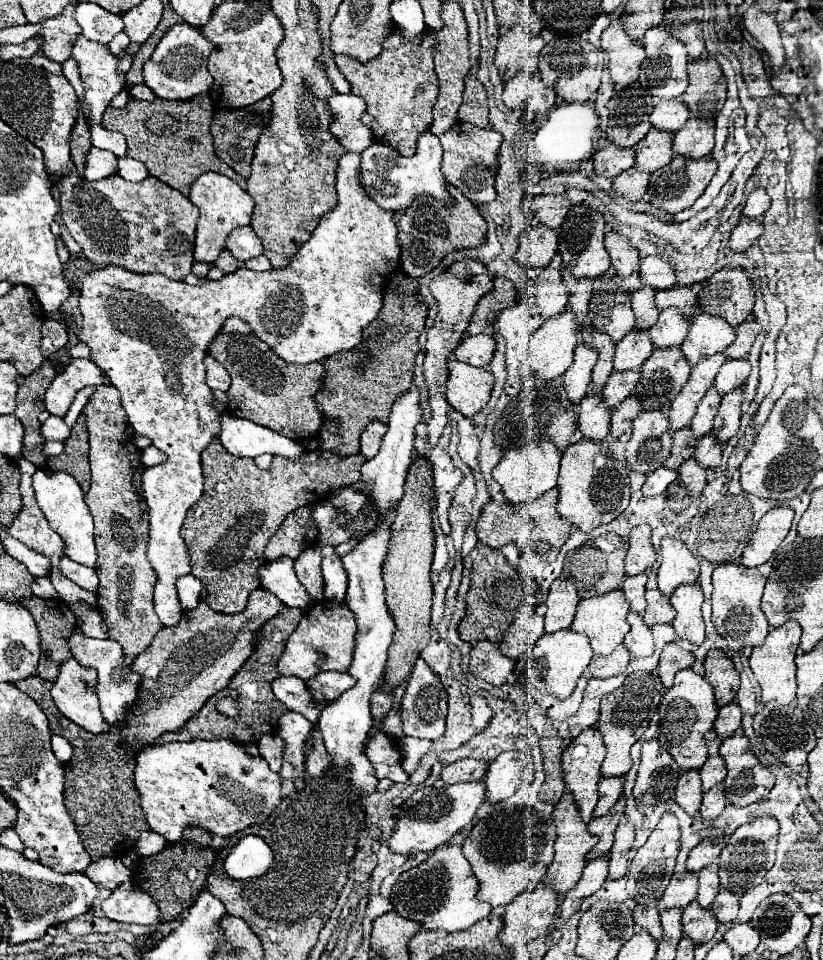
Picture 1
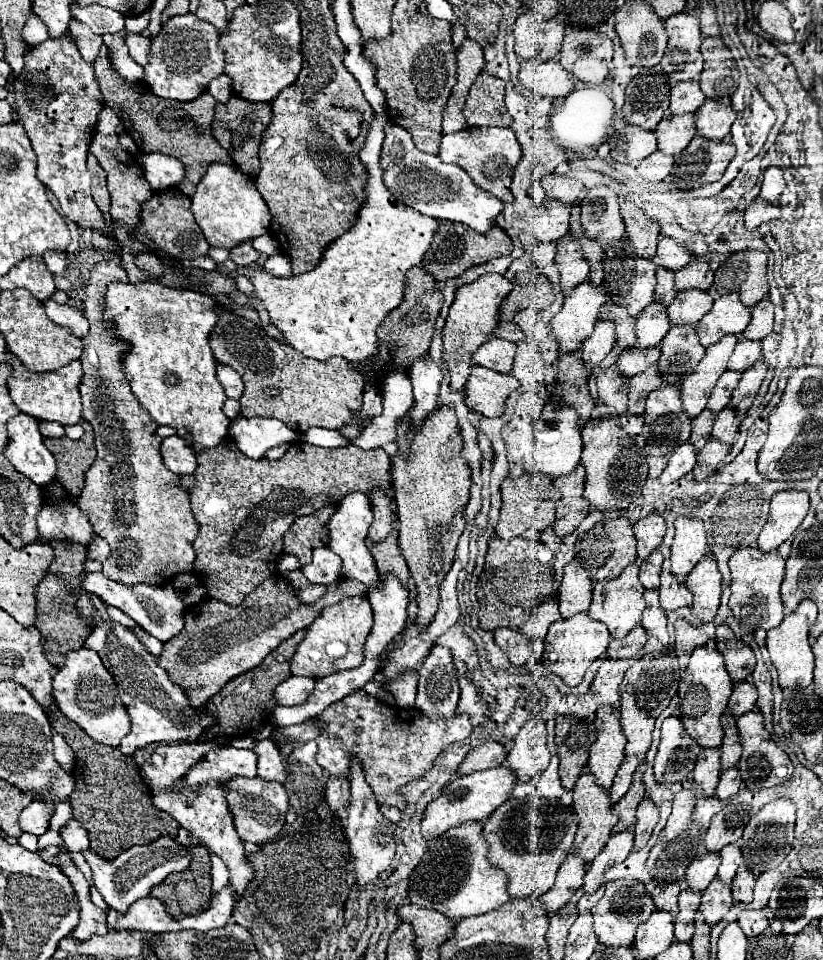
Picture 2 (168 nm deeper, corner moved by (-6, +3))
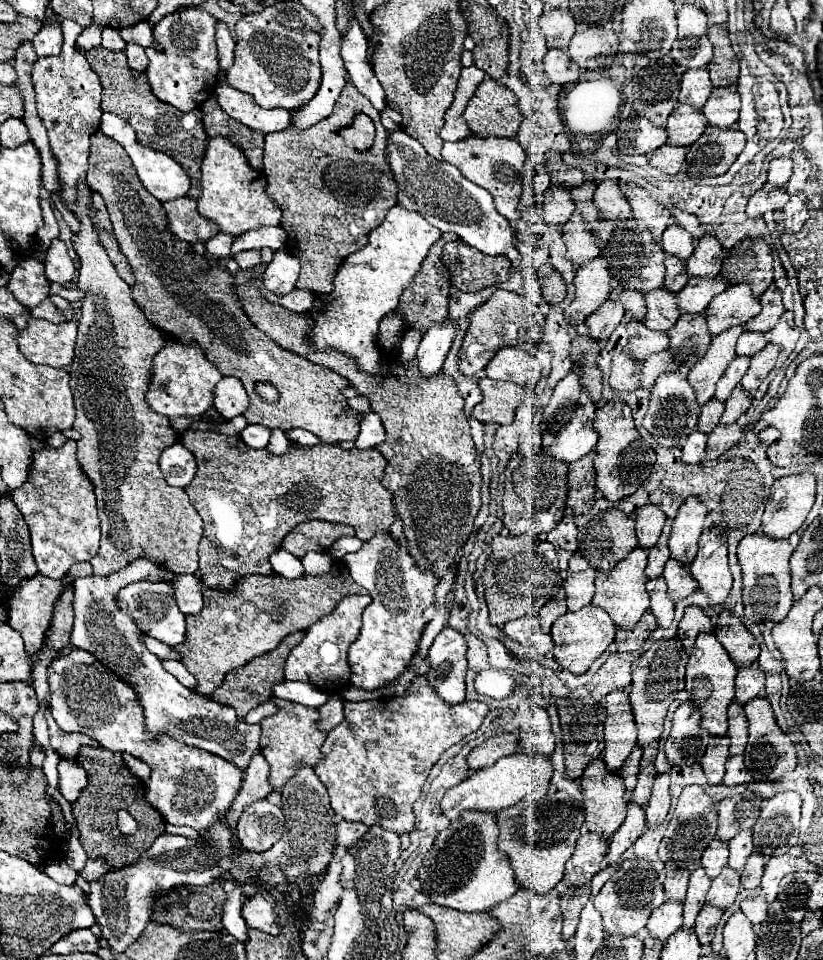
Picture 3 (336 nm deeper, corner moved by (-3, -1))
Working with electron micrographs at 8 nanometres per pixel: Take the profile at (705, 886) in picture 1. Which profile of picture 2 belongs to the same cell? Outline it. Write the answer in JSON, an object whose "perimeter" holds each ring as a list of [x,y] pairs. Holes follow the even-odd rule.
{"perimeter":[[[733,842],[729,846],[725,846],[721,852],[721,866],[719,866],[719,878],[725,880],[725,884],[731,884],[731,880],[735,878],[737,868],[743,862],[743,854],[741,854],[741,844]]]}

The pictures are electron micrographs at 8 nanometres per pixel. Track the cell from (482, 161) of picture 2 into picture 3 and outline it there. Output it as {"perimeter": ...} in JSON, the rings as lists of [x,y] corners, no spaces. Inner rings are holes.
{"perimeter":[[[472,134],[460,142],[444,142],[444,148],[442,148],[442,160],[456,166],[462,172],[462,176],[468,178],[470,182],[488,190],[494,196],[496,210],[510,222],[518,218],[516,202],[522,192],[524,158],[526,158],[526,152],[514,138],[500,138],[500,136],[480,138]]]}

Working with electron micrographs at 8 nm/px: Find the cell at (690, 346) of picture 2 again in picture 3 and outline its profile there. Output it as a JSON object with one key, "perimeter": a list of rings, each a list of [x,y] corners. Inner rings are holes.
{"perimeter":[[[682,314],[678,322],[668,330],[670,354],[680,370],[690,370],[708,350],[710,334],[704,314]]]}

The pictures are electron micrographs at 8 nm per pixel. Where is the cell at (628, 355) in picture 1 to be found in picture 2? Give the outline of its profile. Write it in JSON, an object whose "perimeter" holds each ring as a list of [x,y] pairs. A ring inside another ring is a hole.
{"perimeter":[[[651,302],[649,306],[645,306],[641,310],[641,314],[637,316],[637,348],[653,348],[657,346],[665,334],[669,332],[671,324],[669,324],[669,316],[667,316],[667,308],[659,302]]]}

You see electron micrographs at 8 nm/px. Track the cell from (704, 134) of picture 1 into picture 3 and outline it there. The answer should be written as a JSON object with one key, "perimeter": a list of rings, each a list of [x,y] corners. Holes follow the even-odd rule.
{"perimeter":[[[716,88],[708,98],[706,106],[702,108],[708,126],[714,128],[734,128],[738,122],[740,110],[740,96],[736,90],[730,88]]]}

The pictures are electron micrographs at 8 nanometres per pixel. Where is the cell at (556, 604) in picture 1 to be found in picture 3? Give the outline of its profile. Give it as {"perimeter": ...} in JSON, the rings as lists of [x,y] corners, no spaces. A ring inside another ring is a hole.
{"perimeter":[[[572,558],[568,566],[568,578],[564,584],[568,612],[580,610],[592,602],[596,570],[584,558]]]}

